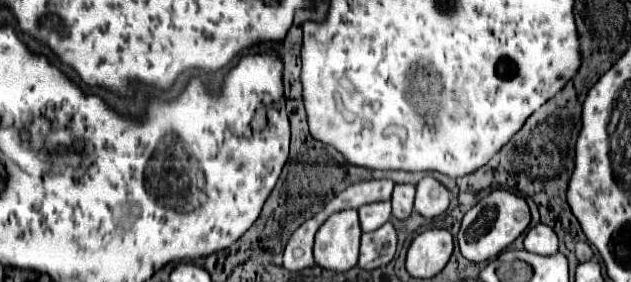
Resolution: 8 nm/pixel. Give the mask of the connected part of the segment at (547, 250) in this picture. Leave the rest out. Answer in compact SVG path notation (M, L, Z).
M538 224L534 228L530 228L530 232L524 238L524 248L532 254L540 254L540 256L550 256L558 252L558 236L556 232L546 226L546 224Z

